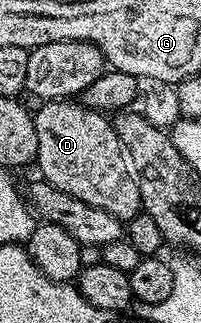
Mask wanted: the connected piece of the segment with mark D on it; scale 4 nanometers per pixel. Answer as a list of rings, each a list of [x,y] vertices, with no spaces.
[[[73,99],[46,101],[41,110],[33,113],[35,135],[39,139],[39,151],[35,162],[41,168],[40,176],[50,181],[56,189],[67,195],[75,195],[75,199],[83,199],[91,207],[99,207],[111,215],[115,215],[123,223],[130,221],[136,213],[142,212],[139,183],[129,166],[129,159],[123,151],[123,143],[119,143],[119,135],[113,130],[112,120],[96,109],[88,109],[86,105]]]

